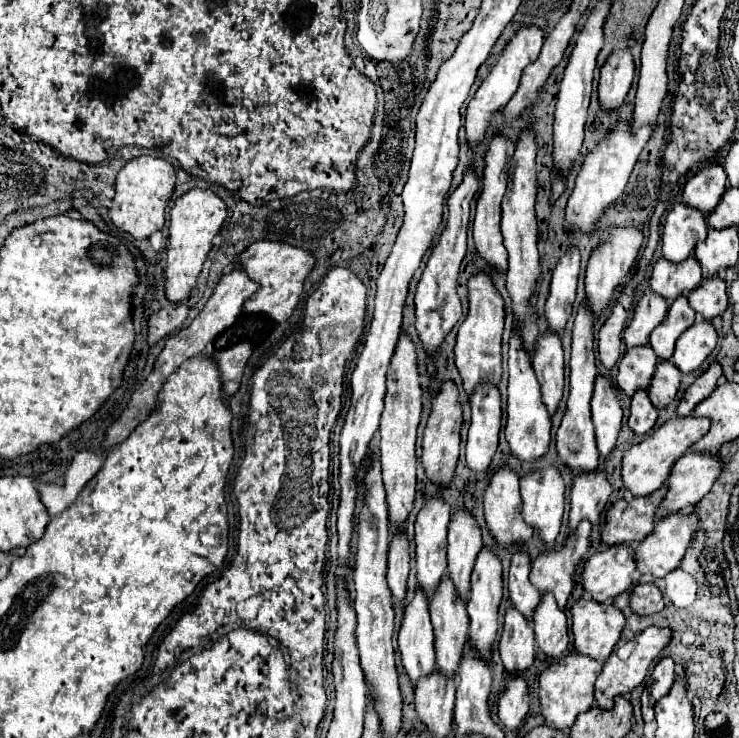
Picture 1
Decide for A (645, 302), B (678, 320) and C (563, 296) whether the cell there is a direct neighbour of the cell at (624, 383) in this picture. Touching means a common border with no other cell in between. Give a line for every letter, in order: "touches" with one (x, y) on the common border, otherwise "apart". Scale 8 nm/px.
A: touches (638, 345)
B: touches (653, 350)
C: apart

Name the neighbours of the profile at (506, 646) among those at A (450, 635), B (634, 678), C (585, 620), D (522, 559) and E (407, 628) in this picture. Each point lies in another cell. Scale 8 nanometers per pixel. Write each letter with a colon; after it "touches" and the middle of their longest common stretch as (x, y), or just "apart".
A: apart
B: apart
C: apart
D: touches (521, 612)
E: apart

